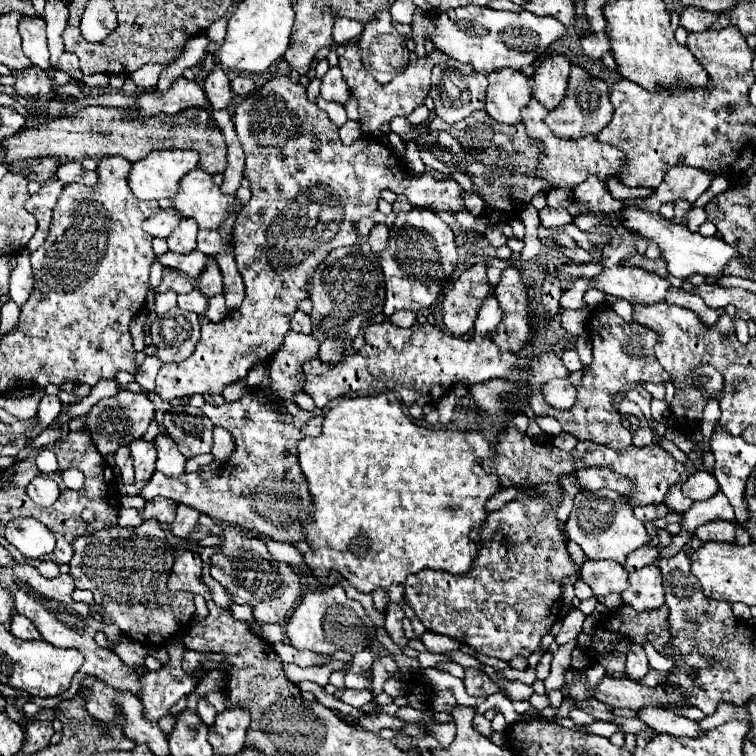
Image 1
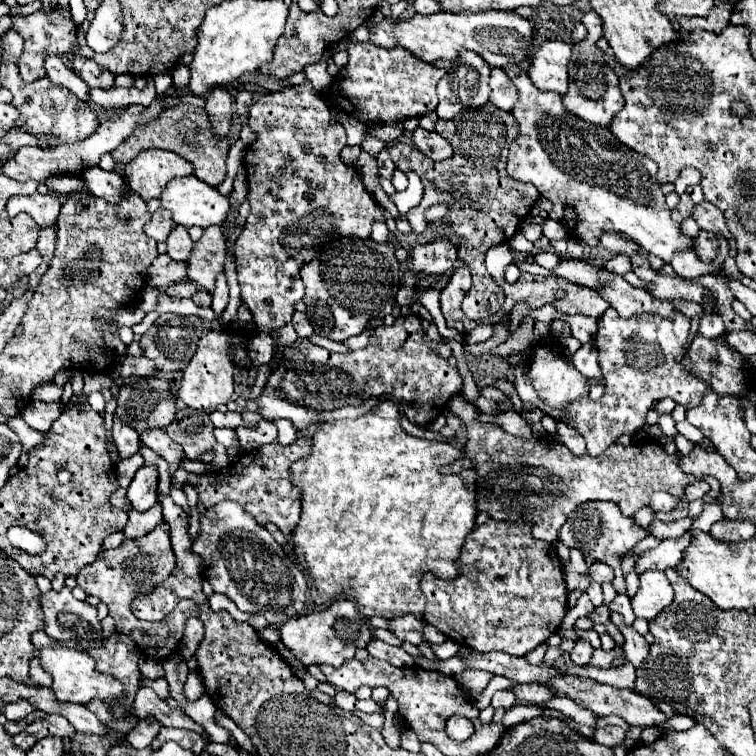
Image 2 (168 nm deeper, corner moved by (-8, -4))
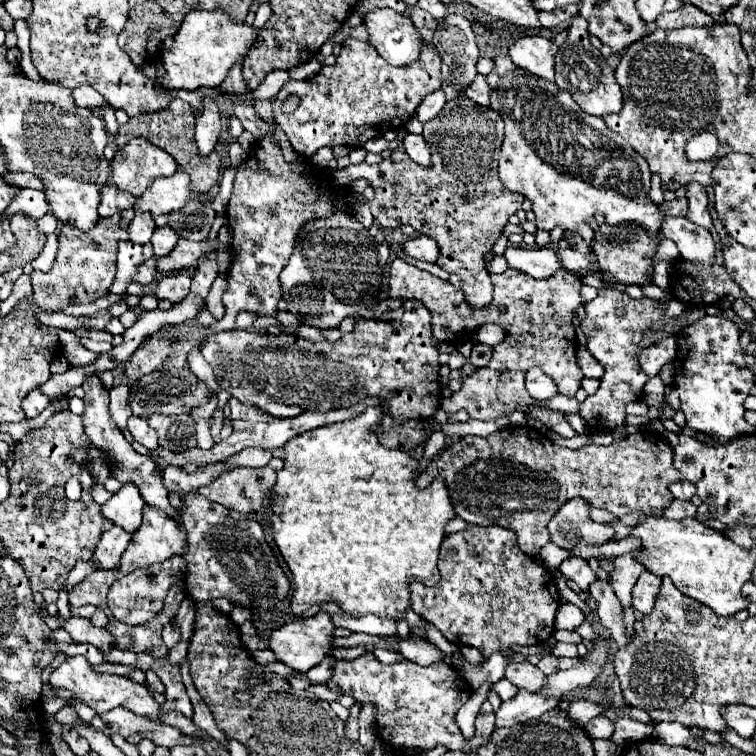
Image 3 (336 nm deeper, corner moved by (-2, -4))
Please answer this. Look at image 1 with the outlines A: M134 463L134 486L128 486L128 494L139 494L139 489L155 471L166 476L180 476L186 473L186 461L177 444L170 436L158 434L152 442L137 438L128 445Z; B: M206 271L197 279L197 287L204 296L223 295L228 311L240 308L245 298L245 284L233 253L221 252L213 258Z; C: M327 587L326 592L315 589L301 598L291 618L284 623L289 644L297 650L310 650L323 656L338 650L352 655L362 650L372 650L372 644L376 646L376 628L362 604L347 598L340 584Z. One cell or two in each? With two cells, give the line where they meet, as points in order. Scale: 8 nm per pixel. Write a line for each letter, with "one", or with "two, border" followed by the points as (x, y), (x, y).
A: two, border (153, 440), (156, 452), (154, 465), (156, 470)
B: two, border (213, 261), (217, 263), (221, 271), (223, 294)
C: one

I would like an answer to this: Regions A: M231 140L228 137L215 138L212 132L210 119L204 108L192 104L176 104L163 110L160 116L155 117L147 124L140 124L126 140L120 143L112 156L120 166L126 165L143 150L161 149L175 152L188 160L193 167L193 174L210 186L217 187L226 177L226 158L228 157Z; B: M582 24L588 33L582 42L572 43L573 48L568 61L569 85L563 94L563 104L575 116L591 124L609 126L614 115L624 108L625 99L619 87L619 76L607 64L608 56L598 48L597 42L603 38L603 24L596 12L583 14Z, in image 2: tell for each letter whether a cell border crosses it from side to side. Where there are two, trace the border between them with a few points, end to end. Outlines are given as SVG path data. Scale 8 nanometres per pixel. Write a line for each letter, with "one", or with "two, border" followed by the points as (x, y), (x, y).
A: one
B: one

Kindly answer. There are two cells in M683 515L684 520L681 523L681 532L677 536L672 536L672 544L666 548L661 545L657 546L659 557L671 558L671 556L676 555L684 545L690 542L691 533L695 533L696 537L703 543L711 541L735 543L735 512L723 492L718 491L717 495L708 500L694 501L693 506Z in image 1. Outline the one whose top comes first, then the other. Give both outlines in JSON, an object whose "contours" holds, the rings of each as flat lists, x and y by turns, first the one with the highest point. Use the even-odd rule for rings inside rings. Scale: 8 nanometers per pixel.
{"contours":[[[721,491,708,500,694,501,693,506,683,515,681,532,677,536,672,536,672,544,666,548,657,546,659,557,671,558,676,555,684,545,690,542,690,534,695,533,698,526,706,526,707,523,718,520,735,523,734,509]],[[723,520,707,523,706,526,698,526,695,530,696,537,705,542,731,542,735,543,735,523]]]}

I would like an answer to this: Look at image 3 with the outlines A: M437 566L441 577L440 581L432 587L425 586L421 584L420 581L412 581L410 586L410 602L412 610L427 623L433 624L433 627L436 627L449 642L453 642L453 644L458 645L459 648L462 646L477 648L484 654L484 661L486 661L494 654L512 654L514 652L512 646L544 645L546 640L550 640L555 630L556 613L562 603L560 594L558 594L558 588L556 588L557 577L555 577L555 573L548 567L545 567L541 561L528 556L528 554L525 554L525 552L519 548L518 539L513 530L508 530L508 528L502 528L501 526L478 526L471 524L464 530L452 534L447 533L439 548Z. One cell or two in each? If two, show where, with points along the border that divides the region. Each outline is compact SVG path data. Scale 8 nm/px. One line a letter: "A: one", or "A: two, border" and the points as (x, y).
A: one

